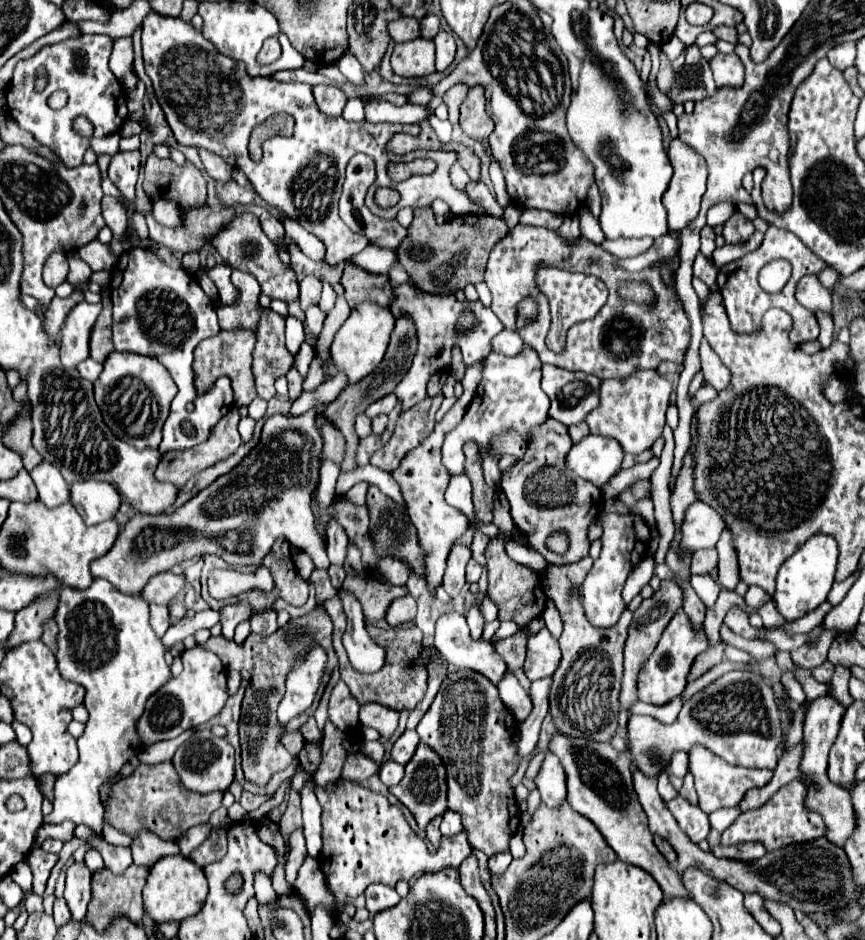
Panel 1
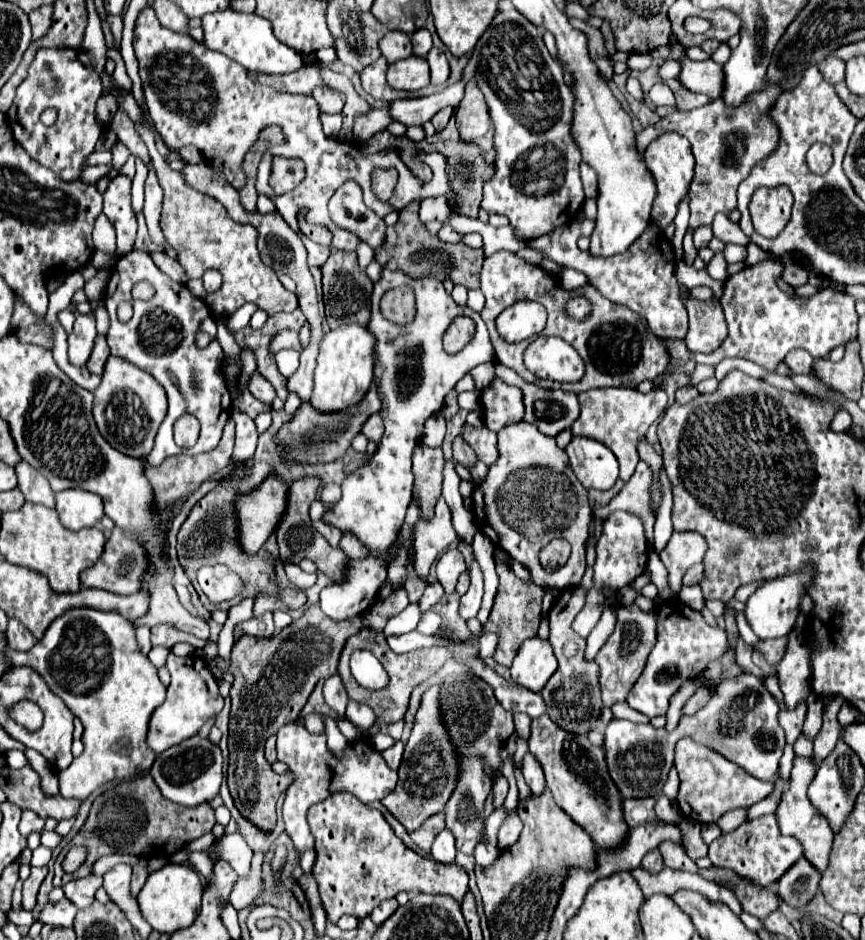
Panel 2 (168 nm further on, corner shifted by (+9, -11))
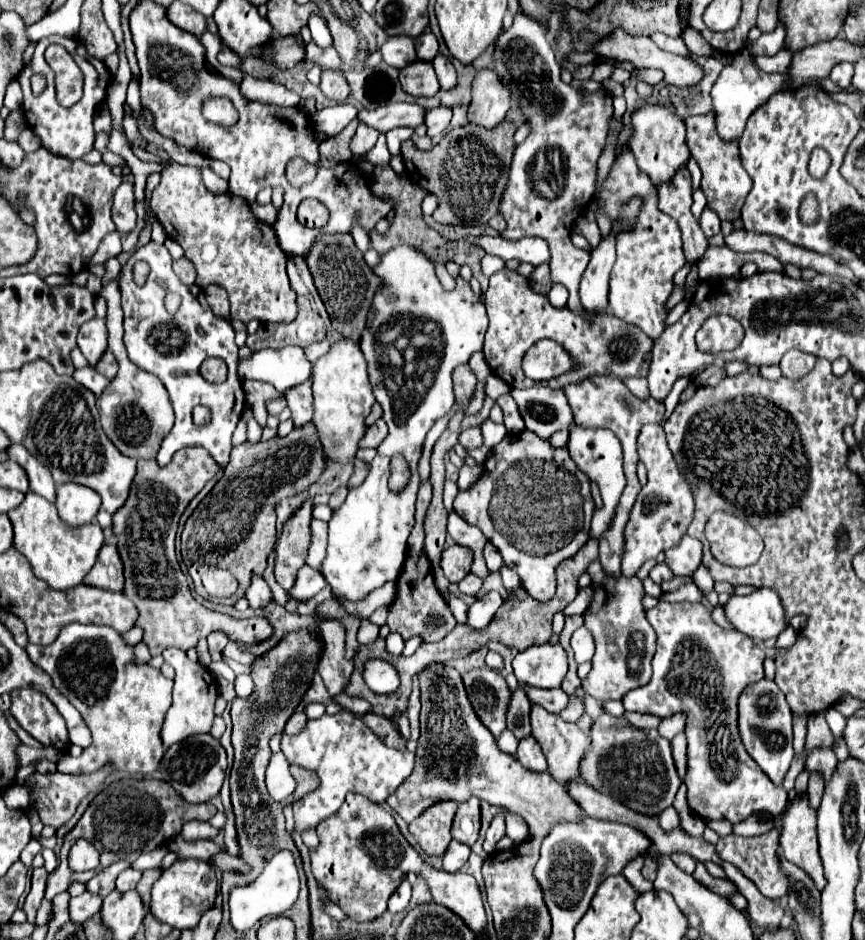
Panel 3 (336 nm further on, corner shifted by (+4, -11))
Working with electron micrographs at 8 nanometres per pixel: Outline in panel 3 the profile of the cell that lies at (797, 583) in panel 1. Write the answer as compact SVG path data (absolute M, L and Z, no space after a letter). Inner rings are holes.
M756 589L750 595L732 595L728 599L728 603L724 605L724 615L726 619L734 625L736 631L746 633L748 637L752 637L754 641L766 641L770 637L778 637L784 629L786 629L786 621L784 621L784 611L782 611L782 603L780 597L774 589Z

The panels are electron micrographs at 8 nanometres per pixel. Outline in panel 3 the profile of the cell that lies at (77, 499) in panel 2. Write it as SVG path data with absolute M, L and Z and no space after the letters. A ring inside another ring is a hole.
M62 483L56 487L56 509L64 523L86 525L94 521L100 509L100 495L78 483Z

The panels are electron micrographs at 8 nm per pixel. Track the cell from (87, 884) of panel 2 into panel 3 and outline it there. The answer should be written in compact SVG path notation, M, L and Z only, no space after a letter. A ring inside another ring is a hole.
M122 861L122 863L112 863L110 867L104 867L98 875L94 875L88 883L86 883L86 889L90 893L98 893L100 897L106 897L110 891L114 891L114 883L116 883L116 877L118 873L122 873L124 869L128 869L130 863Z

